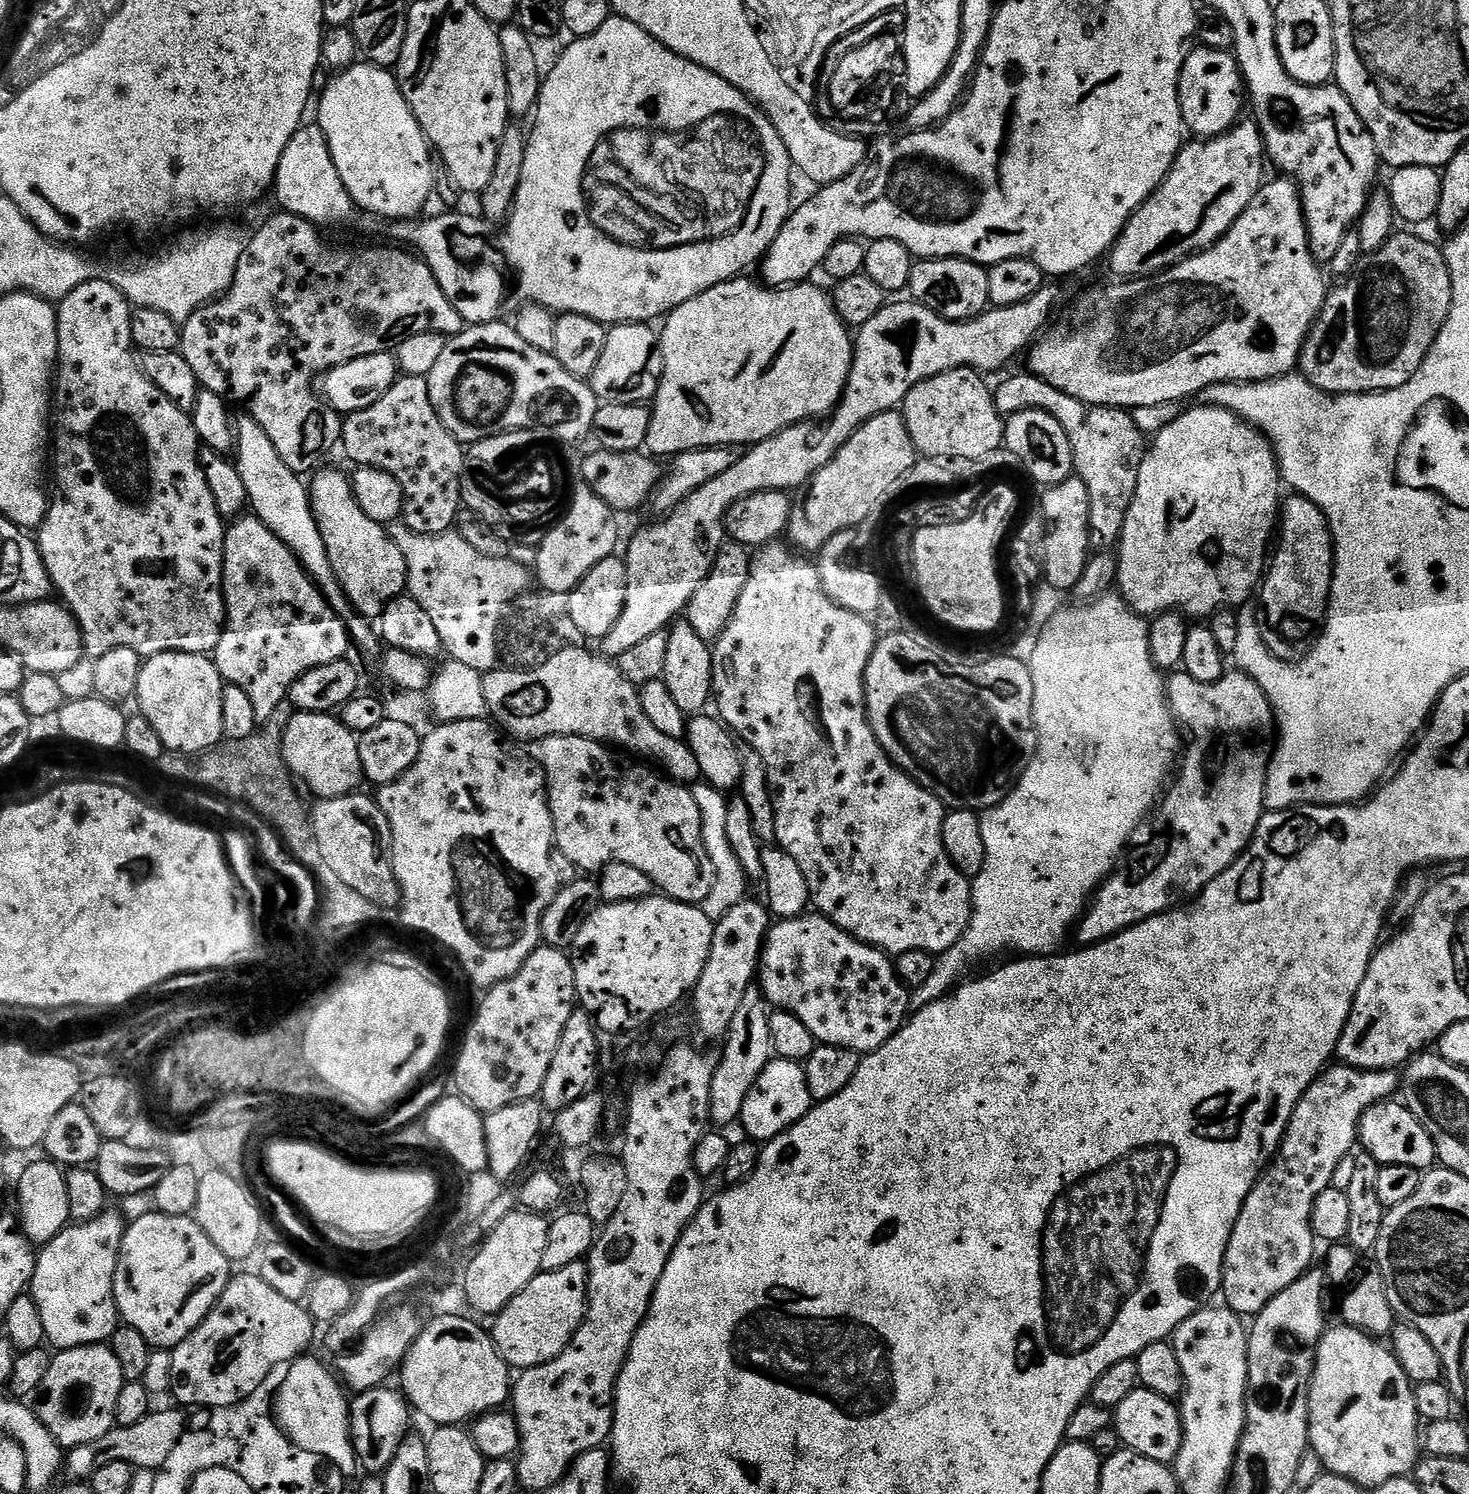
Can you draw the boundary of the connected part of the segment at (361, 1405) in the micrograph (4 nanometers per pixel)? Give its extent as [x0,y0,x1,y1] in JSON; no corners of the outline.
[348,1387,410,1474]

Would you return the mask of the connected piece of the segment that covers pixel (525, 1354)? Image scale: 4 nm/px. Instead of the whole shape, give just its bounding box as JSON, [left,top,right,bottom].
[490,1260,588,1370]

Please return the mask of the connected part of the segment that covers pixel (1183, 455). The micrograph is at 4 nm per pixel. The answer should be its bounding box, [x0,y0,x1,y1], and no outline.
[1115,405,1282,618]

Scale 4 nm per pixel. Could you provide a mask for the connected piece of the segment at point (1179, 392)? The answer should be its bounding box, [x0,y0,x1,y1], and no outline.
[1026,178,1330,408]

